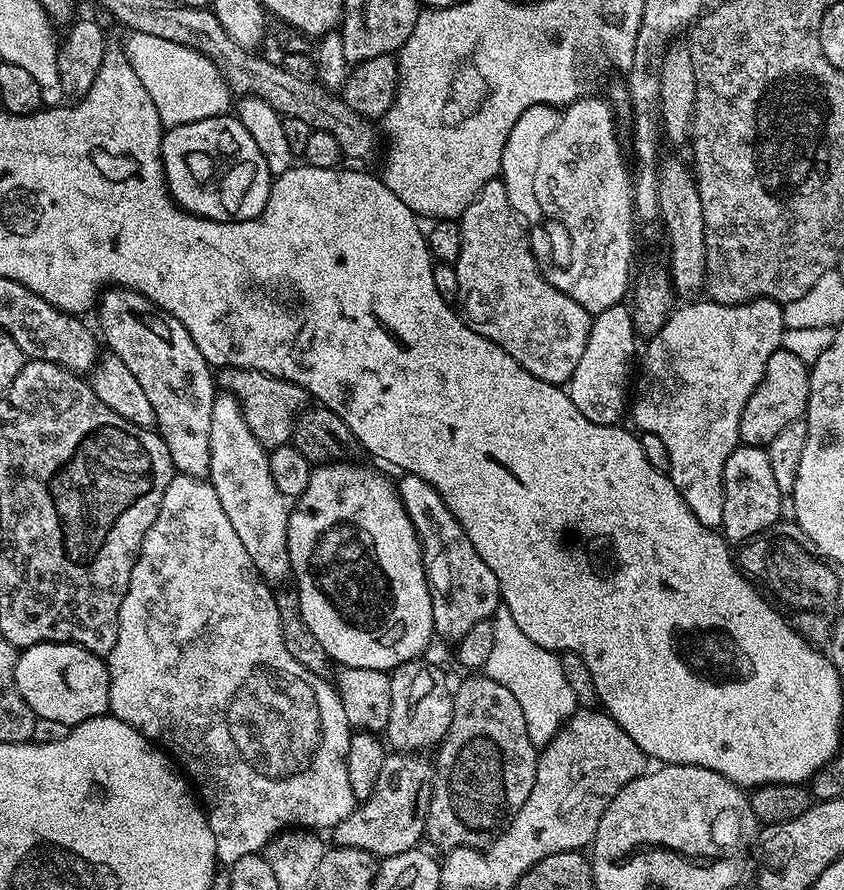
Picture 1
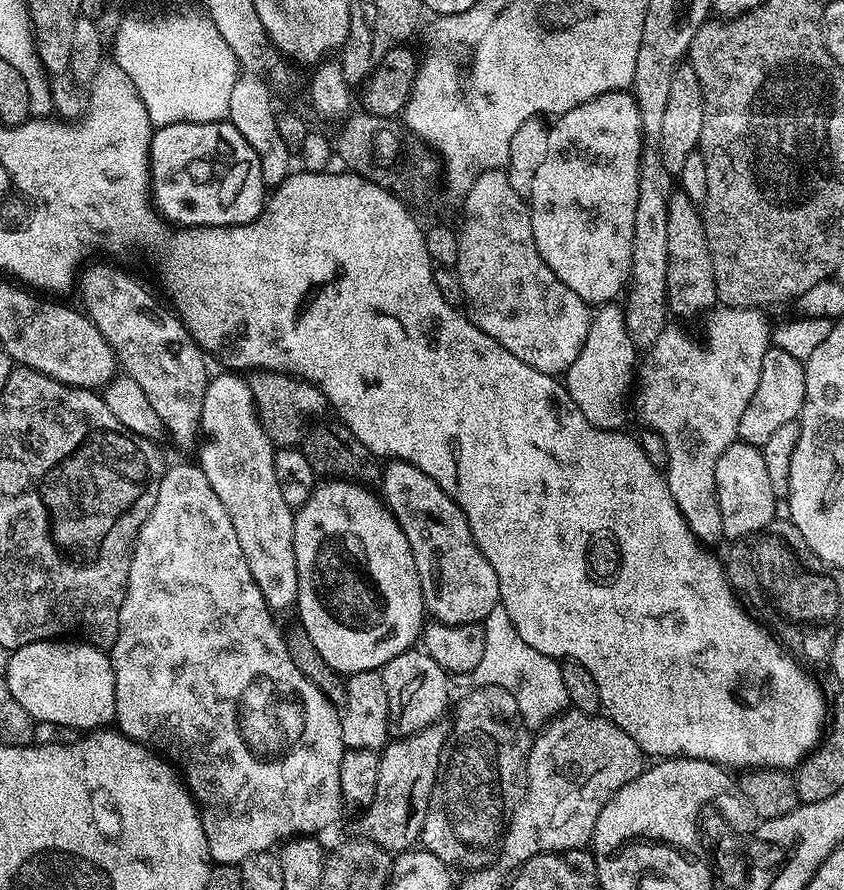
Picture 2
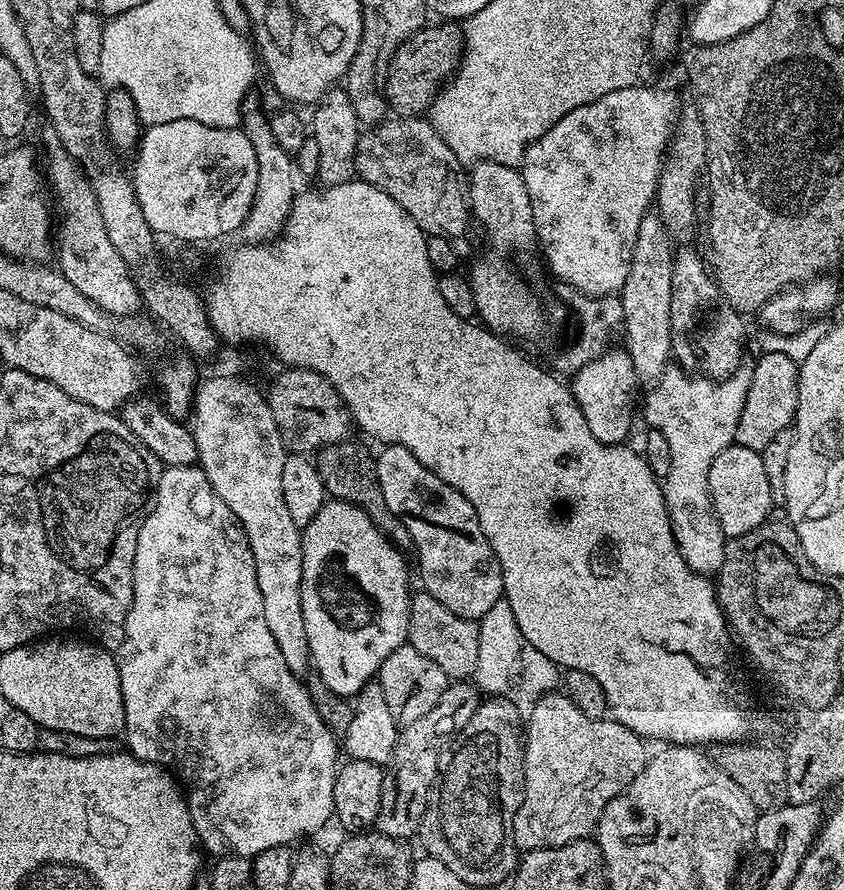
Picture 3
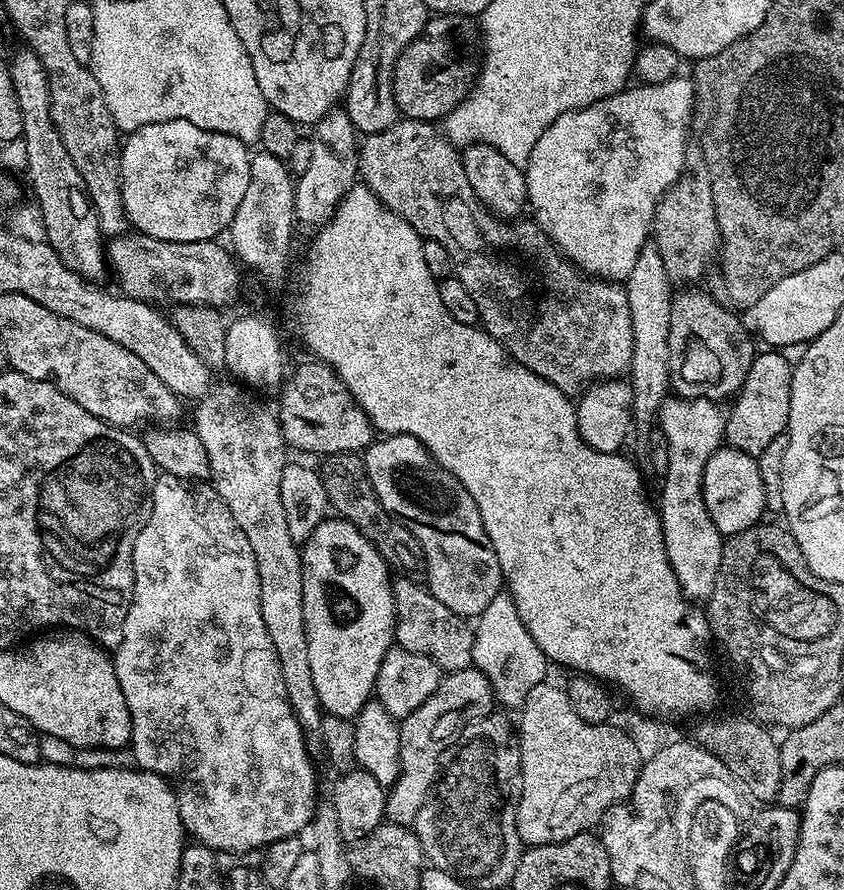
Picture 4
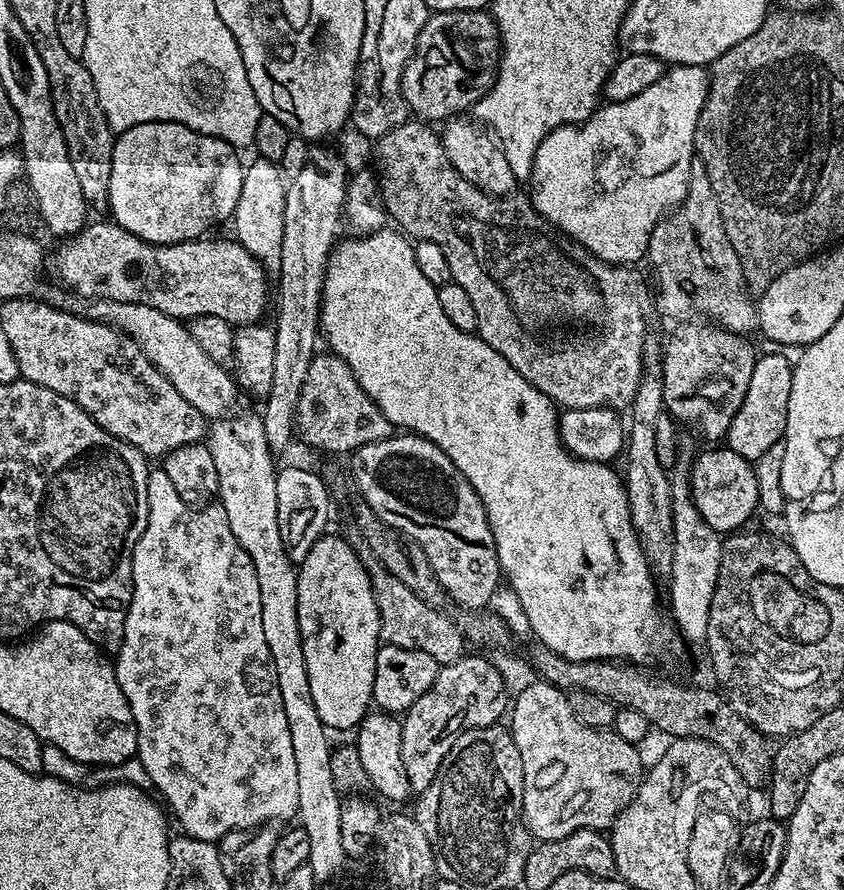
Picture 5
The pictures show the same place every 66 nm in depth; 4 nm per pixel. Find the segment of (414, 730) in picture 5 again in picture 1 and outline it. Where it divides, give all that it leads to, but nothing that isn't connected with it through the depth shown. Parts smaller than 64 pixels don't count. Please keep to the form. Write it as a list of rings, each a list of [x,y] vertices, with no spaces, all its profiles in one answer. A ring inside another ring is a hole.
[[[393,751],[386,762],[382,762],[374,794],[353,807],[349,816],[342,817],[336,829],[334,824],[331,832],[336,840],[333,841],[342,848],[366,850],[377,858],[402,854],[417,847],[426,836],[424,827],[432,797],[433,775],[434,764],[427,755]]]

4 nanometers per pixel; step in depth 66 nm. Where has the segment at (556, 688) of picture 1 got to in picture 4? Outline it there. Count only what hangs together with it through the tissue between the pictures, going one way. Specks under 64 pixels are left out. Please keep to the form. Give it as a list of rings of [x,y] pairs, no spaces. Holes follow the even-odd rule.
[[[501,594],[482,610],[482,614],[474,620],[473,665],[492,683],[492,693],[497,701],[506,707],[518,710],[526,702],[526,694],[534,690],[534,686],[545,683],[544,676],[550,669],[550,661],[544,652],[530,638],[530,630],[522,622],[512,597]]]

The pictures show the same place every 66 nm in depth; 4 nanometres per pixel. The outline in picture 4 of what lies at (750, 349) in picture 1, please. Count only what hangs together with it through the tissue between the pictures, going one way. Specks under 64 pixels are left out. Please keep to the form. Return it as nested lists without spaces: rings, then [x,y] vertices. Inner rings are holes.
[[[669,398],[660,406],[658,431],[666,434],[666,442],[670,446],[670,462],[662,473],[664,485],[660,488],[658,499],[660,525],[670,566],[685,596],[692,602],[707,601],[714,590],[718,566],[722,562],[725,537],[721,536],[718,526],[714,526],[710,510],[706,510],[706,502],[702,498],[702,474],[710,454],[717,452],[725,443],[727,421],[725,409],[710,400]]]

